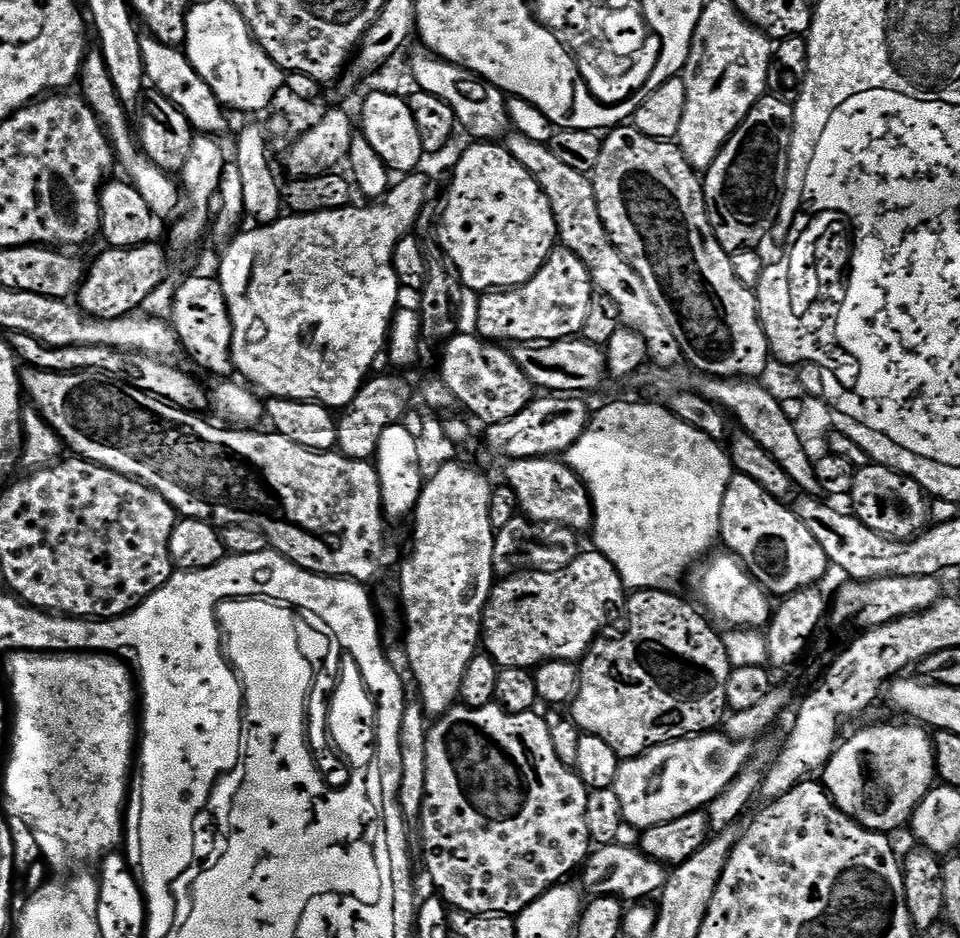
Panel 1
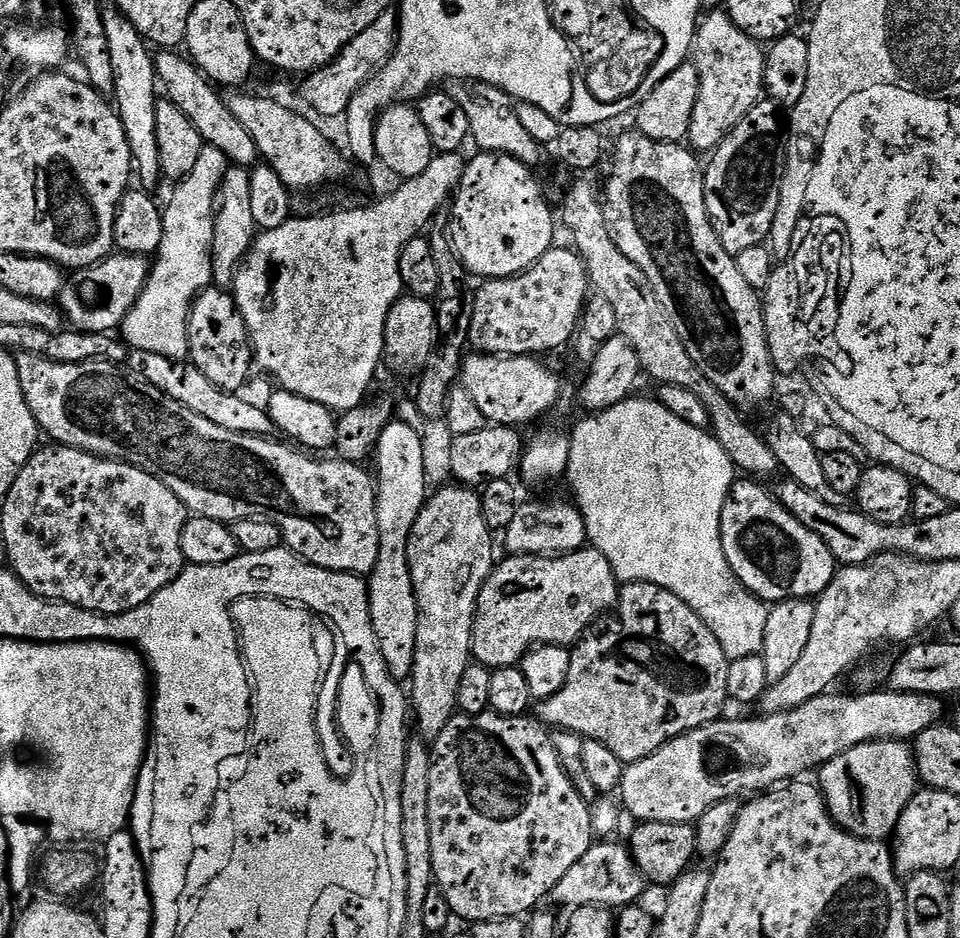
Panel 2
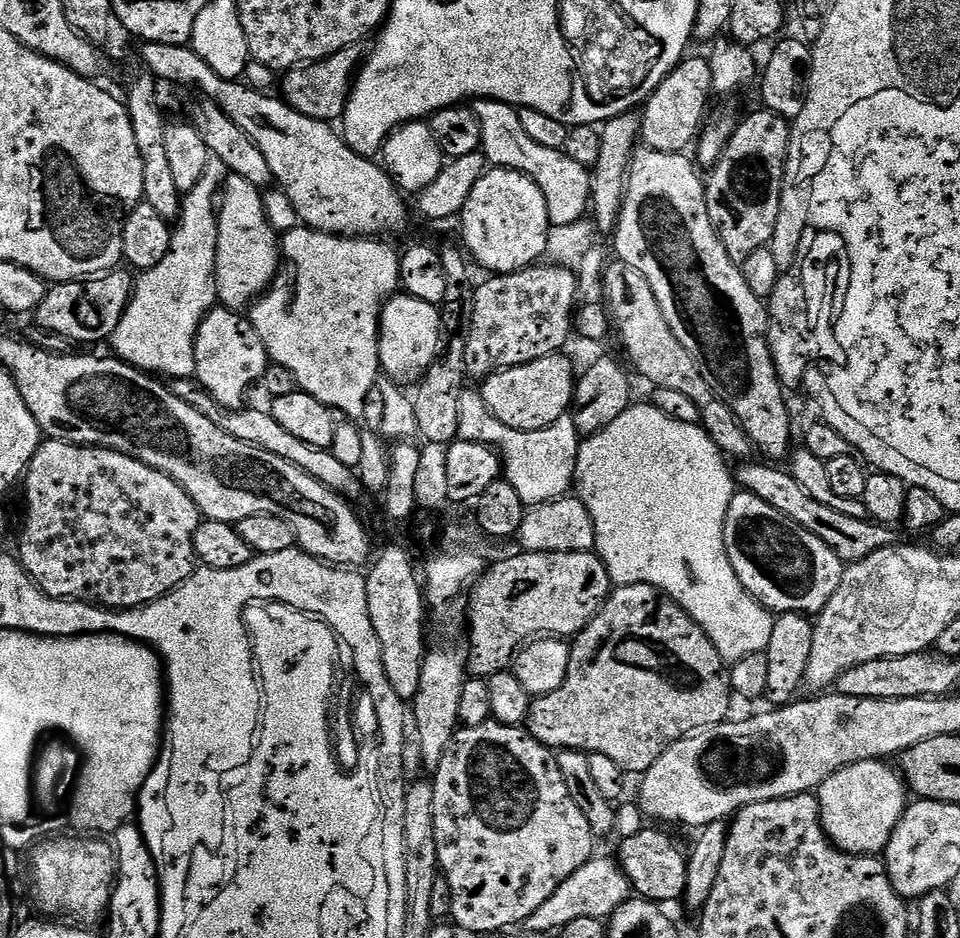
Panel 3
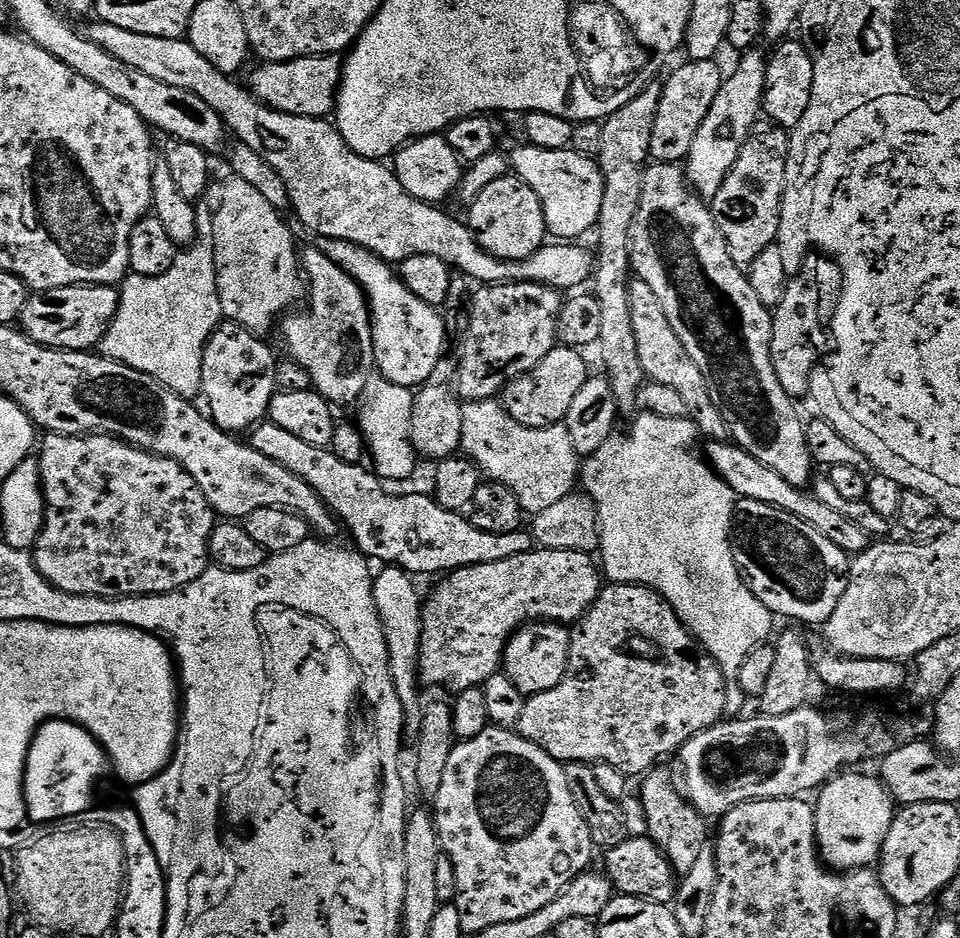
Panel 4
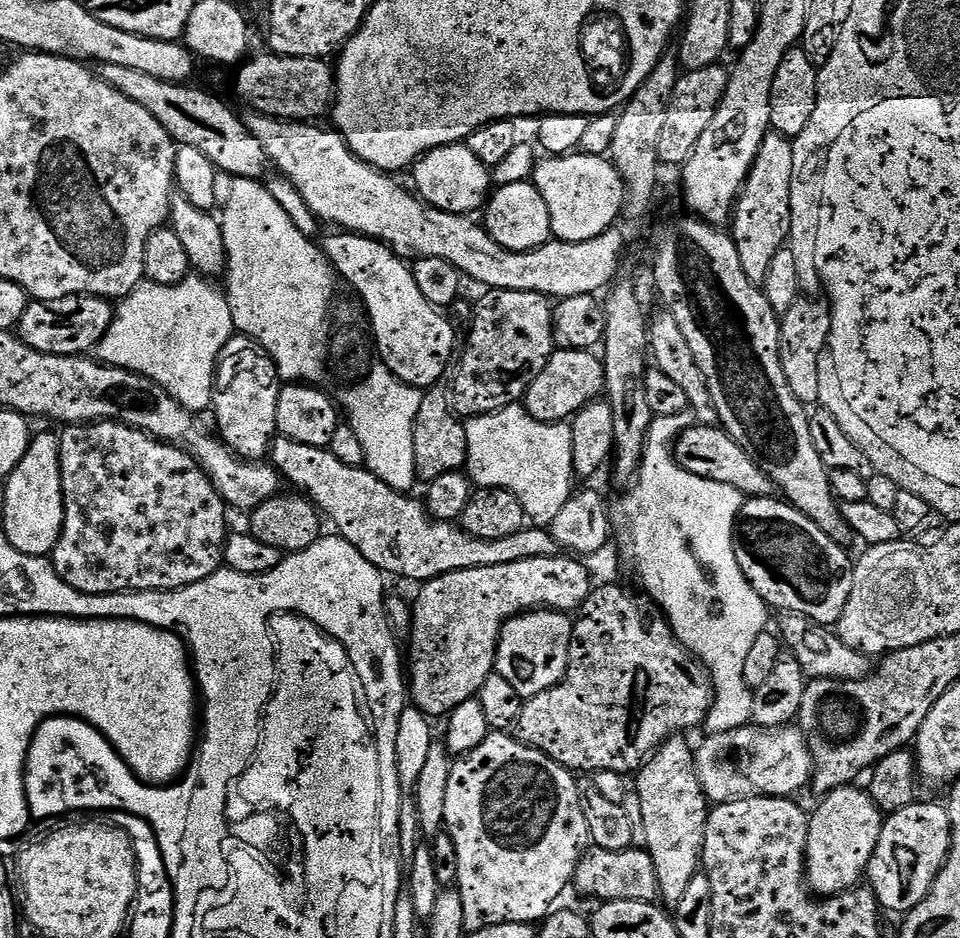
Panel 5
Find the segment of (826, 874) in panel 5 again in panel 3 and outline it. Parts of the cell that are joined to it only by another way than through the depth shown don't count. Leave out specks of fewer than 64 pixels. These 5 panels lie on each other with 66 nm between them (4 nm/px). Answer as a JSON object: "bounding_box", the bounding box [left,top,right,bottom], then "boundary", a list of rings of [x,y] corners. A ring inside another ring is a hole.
{"bounding_box":[818,760,906,856],"boundary":[[[863,760],[854,762],[826,778],[820,783],[818,799],[820,801],[820,825],[836,847],[844,852],[853,852],[855,856],[875,856],[883,853],[890,842],[892,831],[898,826],[906,807],[906,785],[901,773],[891,763],[884,760]]]}

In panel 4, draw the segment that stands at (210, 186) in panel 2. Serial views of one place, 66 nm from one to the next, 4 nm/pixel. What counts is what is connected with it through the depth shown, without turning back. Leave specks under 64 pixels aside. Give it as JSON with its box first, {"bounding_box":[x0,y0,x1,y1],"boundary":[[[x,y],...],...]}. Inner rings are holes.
{"bounding_box":[98,219,224,398],"boundary":[[[201,219],[200,241],[189,252],[181,251],[166,274],[132,274],[123,281],[116,316],[98,345],[109,360],[130,366],[185,398],[201,395],[204,347],[220,327],[224,315],[216,285],[213,227],[211,219]]]}

